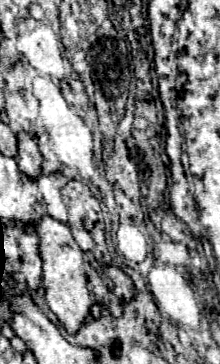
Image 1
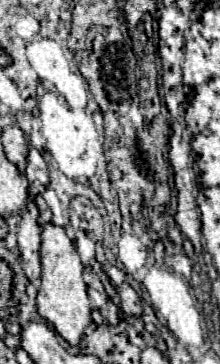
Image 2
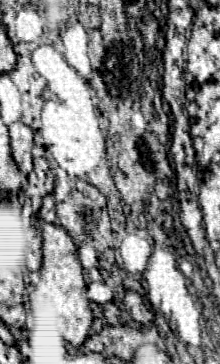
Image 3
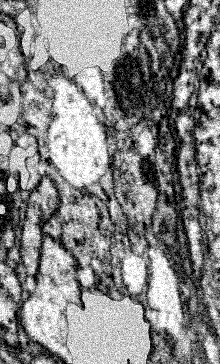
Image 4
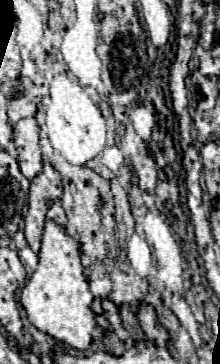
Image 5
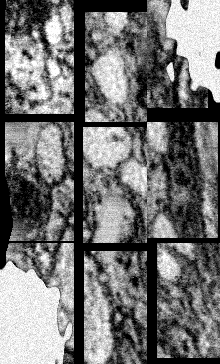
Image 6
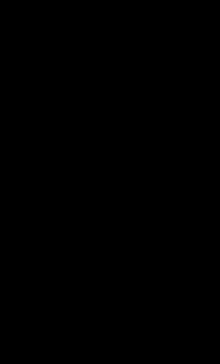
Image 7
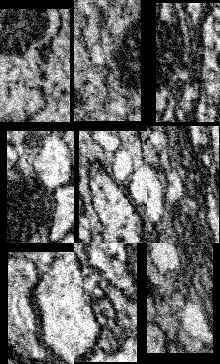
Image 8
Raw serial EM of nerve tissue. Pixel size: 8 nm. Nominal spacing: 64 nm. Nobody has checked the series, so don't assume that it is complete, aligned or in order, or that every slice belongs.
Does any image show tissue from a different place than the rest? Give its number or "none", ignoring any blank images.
none

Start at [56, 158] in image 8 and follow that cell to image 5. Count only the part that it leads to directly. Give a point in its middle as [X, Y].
[27, 142]

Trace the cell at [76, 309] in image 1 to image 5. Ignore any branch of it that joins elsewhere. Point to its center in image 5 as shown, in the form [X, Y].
[57, 299]

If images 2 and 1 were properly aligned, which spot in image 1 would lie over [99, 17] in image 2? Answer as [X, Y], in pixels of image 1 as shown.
[93, 8]

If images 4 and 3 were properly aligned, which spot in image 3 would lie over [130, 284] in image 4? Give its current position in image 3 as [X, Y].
[133, 265]

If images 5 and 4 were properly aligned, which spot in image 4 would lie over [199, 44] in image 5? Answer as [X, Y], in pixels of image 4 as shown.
[207, 67]

